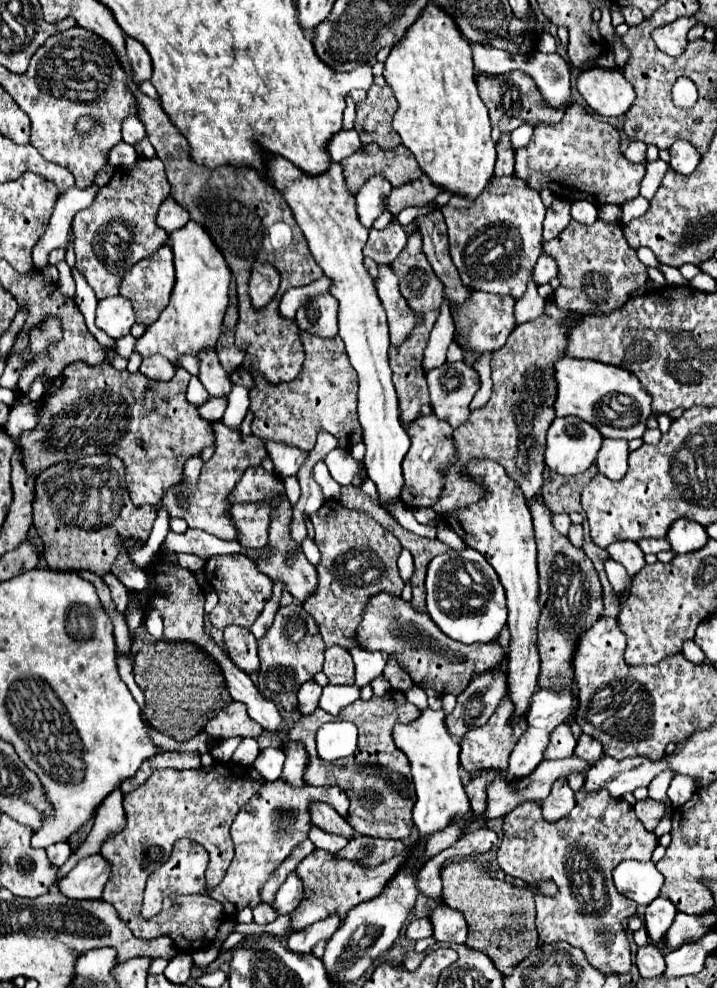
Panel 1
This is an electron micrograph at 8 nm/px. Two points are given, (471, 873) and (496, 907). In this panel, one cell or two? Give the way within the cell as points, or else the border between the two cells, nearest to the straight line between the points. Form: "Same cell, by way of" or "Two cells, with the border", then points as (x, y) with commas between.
Same cell, by way of (477, 893)

